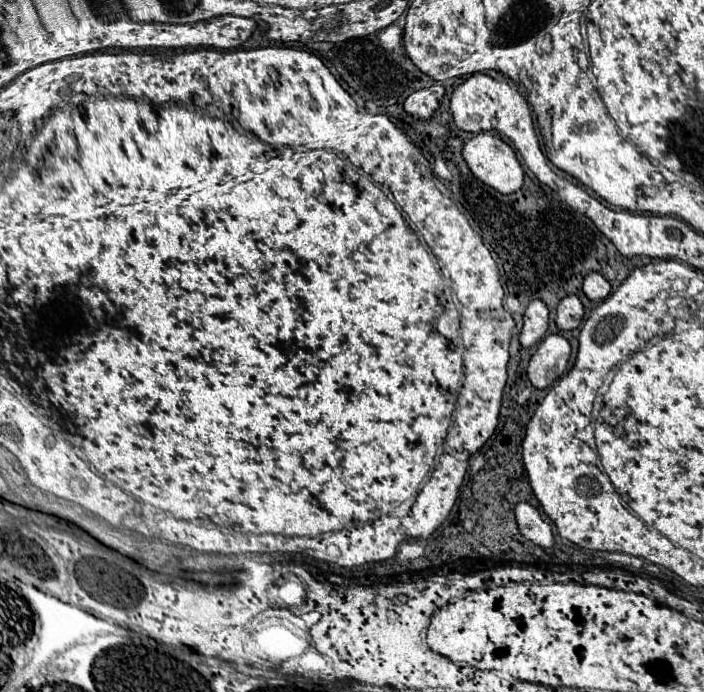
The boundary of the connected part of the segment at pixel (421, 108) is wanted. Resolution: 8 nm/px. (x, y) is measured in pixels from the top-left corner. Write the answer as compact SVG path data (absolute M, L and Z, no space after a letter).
M432 85L432 87L426 87L426 89L420 89L420 91L414 91L406 101L404 101L404 109L420 119L420 121L426 121L434 115L434 111L438 109L440 101L444 97L444 87L442 85Z

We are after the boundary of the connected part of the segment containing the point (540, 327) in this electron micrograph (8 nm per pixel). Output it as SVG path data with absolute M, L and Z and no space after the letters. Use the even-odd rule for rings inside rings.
M532 299L524 311L524 327L520 333L520 345L536 345L548 331L548 307L540 299Z

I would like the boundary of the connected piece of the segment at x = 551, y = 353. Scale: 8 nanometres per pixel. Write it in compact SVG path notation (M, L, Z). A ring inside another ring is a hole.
M546 335L528 363L528 379L536 389L552 385L568 369L572 347L564 335Z

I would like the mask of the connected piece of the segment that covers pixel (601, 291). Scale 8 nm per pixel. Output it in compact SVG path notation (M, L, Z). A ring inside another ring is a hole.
M588 273L586 277L584 277L584 293L586 293L586 297L588 299L592 299L592 301L602 301L602 299L606 299L608 295L610 295L610 283L600 275L600 273Z

